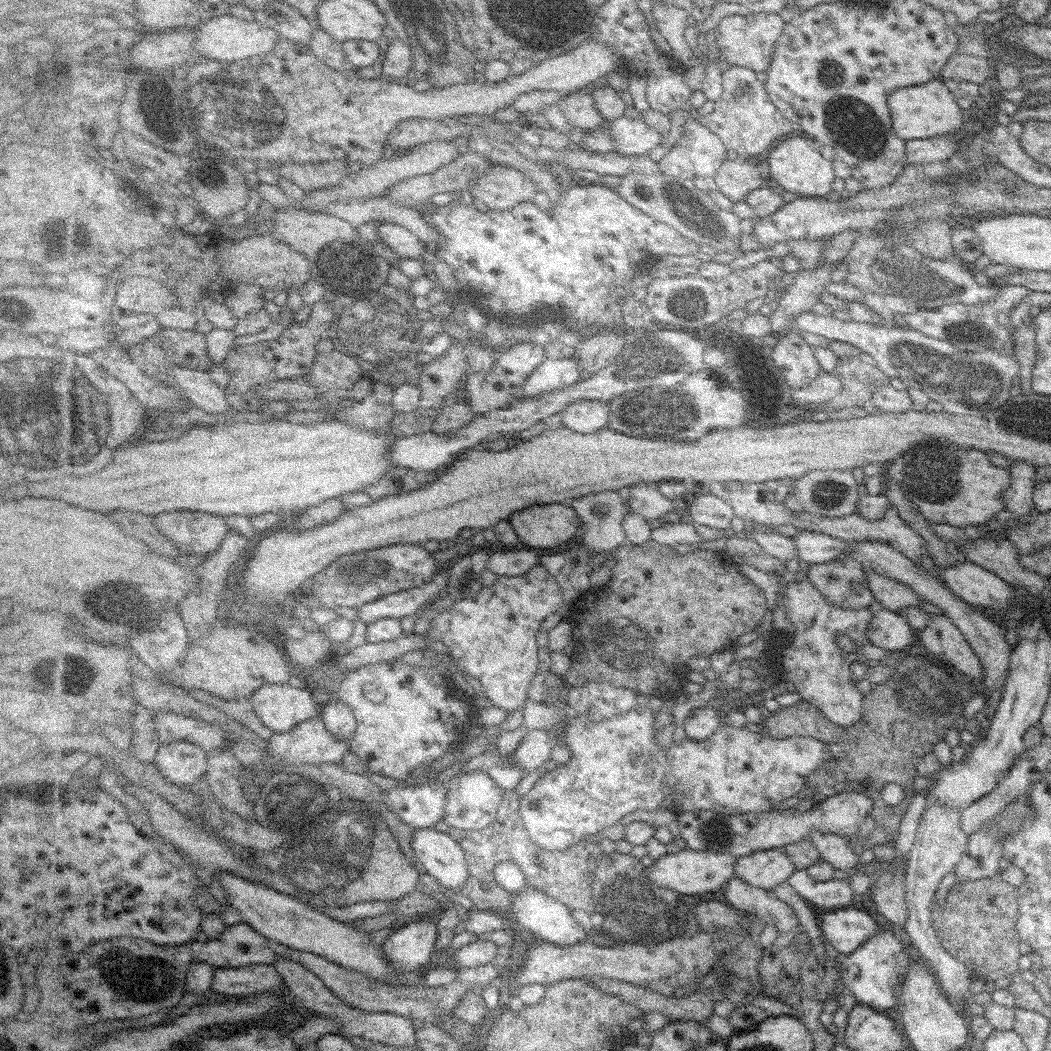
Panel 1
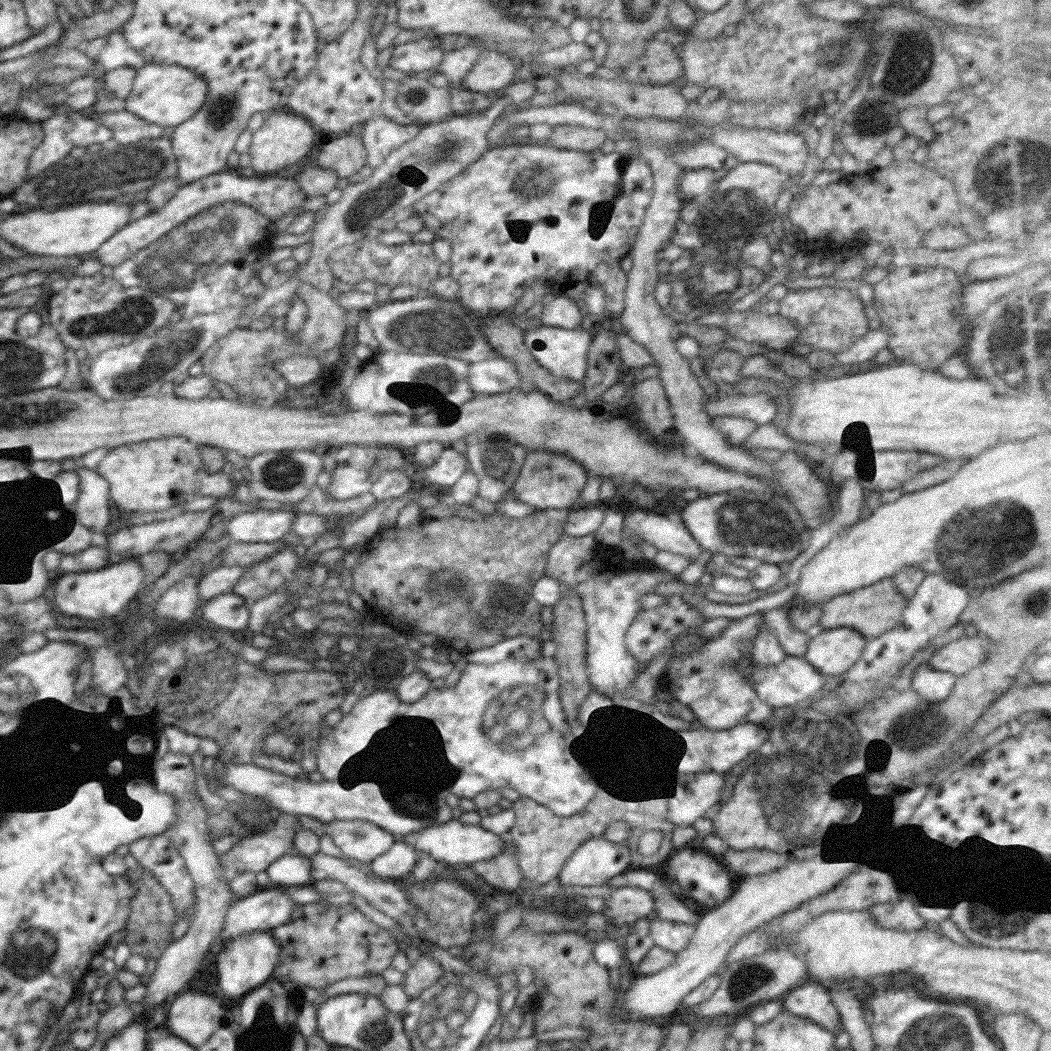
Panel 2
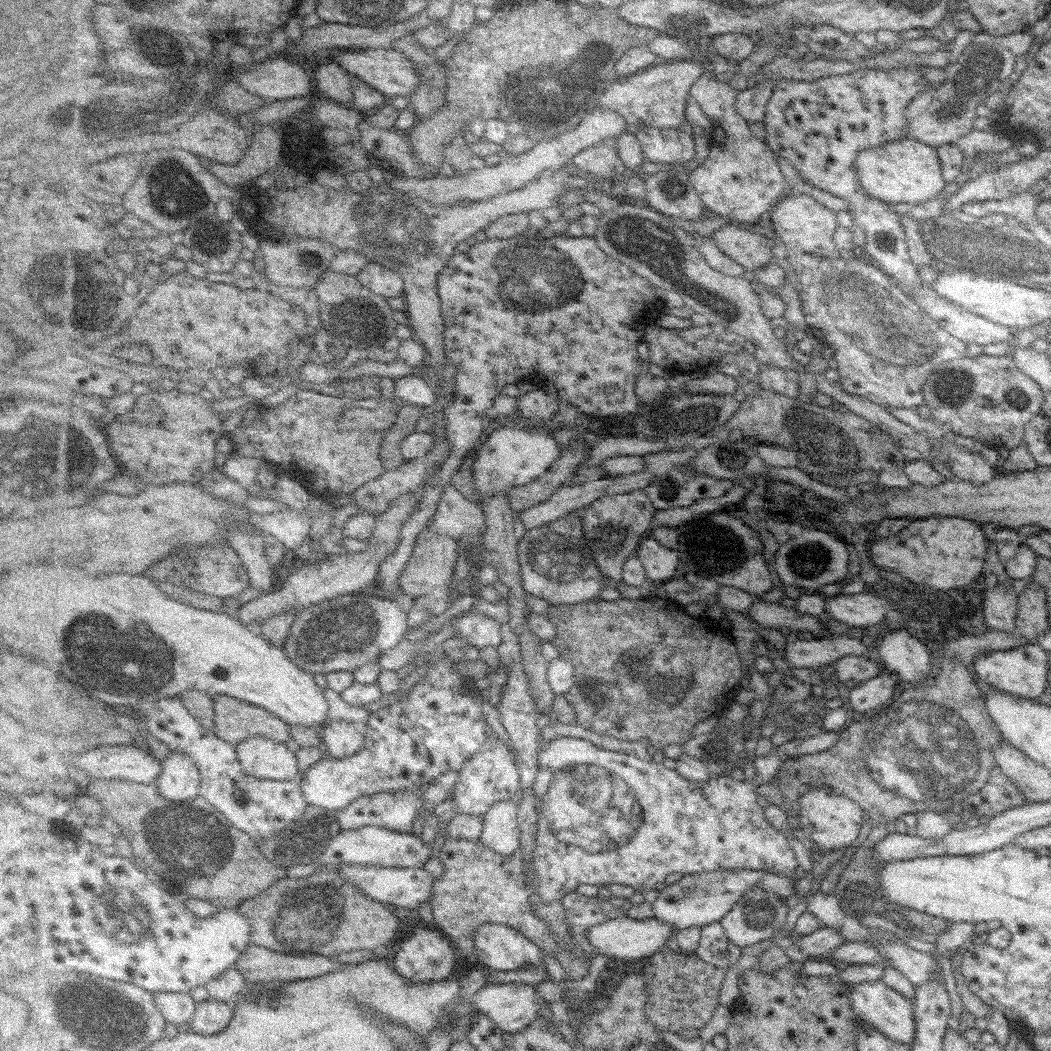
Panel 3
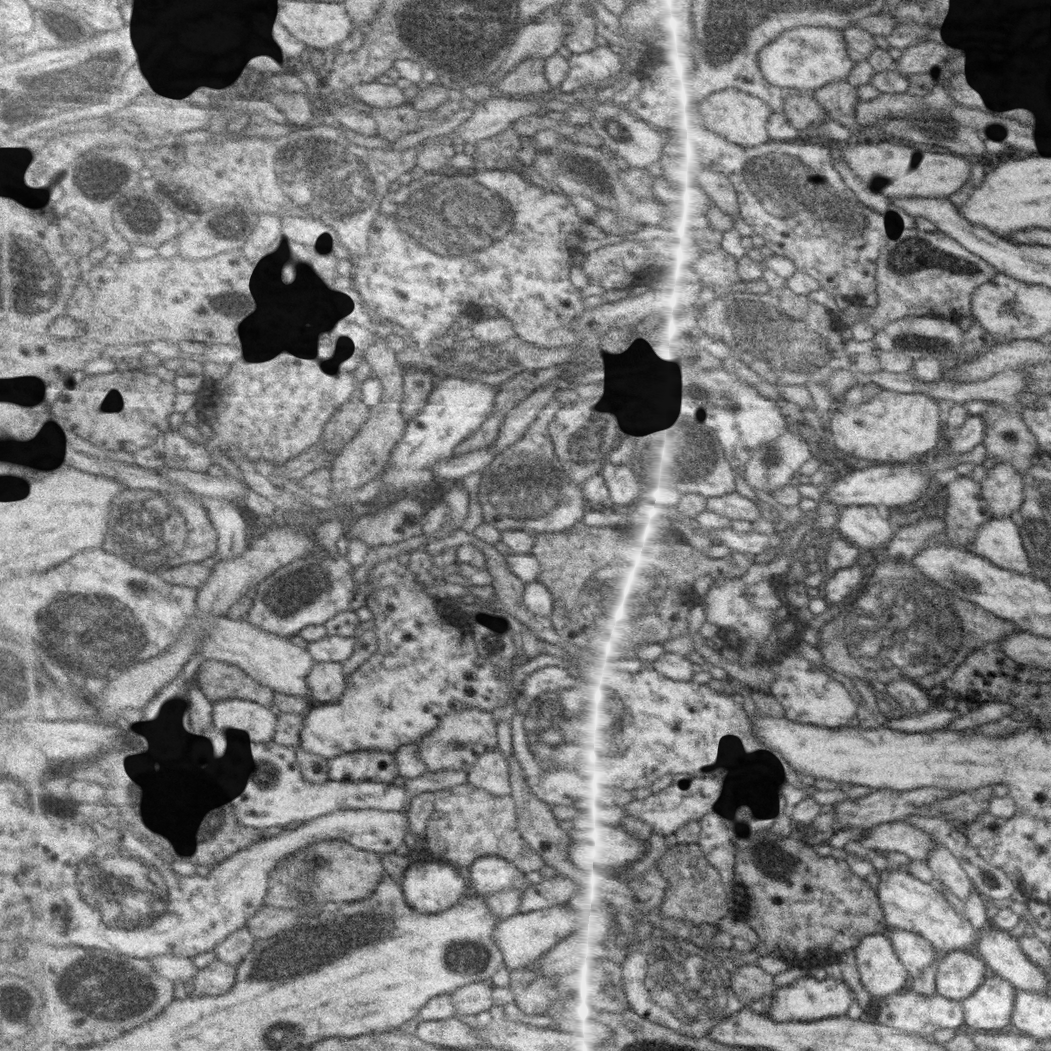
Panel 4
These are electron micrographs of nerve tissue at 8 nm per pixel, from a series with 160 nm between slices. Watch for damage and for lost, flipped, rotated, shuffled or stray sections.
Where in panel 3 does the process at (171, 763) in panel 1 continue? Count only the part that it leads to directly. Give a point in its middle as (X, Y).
(182, 781)

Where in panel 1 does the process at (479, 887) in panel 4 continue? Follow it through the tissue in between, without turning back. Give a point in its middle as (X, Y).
(551, 920)

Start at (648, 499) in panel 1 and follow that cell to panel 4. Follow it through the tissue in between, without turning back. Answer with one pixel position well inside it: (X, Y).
(626, 487)

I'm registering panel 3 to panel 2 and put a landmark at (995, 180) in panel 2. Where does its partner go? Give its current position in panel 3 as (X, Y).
(89, 295)

